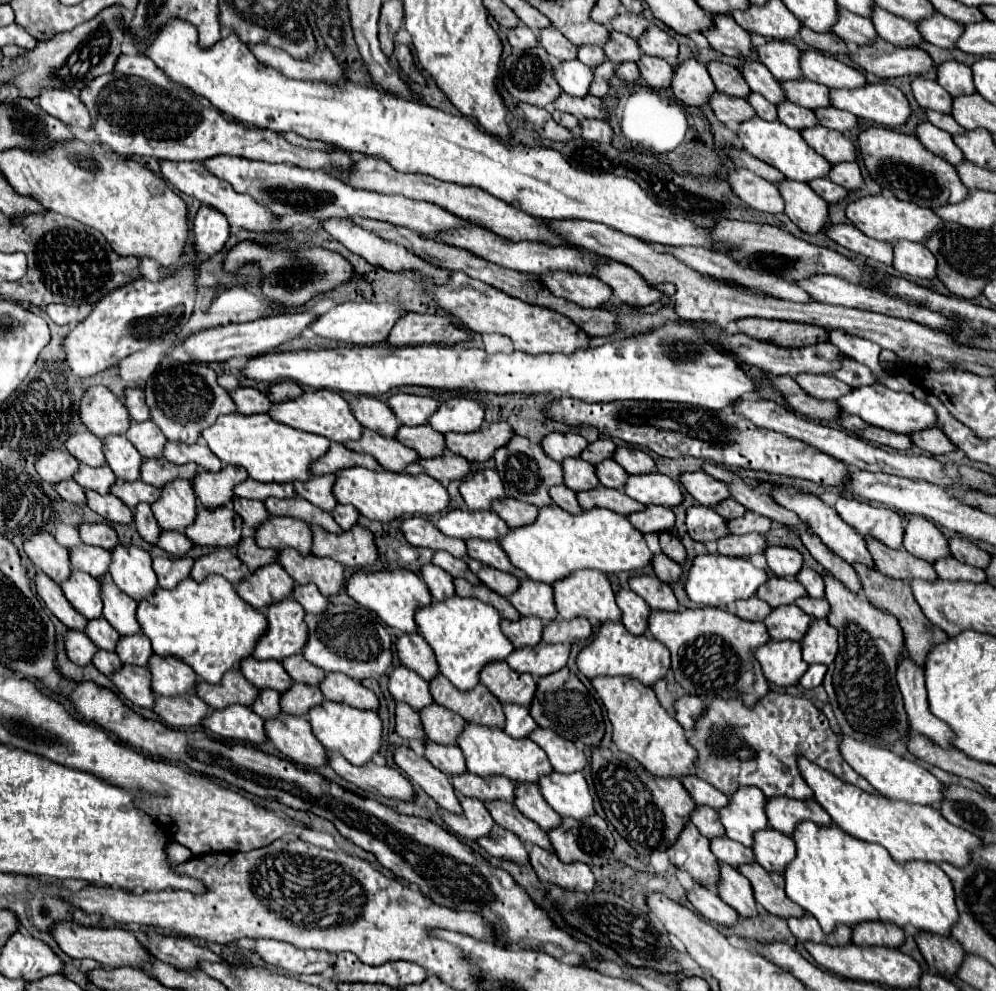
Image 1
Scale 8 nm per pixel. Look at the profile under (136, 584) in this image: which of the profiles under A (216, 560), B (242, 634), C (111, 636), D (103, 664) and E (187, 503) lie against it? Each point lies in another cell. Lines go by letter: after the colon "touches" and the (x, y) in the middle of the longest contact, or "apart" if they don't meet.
A: apart
B: touches (149, 595)
C: apart
D: apart
E: apart

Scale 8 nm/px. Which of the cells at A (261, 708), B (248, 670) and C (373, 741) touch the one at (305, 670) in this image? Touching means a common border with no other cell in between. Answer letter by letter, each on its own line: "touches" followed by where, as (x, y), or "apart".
A: apart
B: touches (287, 671)
C: apart

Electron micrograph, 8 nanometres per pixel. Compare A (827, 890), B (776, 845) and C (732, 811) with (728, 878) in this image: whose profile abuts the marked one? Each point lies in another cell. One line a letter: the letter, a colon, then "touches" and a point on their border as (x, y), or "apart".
A: apart
B: apart
C: apart

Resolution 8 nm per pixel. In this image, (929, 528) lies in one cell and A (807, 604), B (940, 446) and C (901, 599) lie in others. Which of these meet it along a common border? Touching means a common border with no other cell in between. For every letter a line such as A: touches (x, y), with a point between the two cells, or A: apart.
A: apart
B: apart
C: apart

